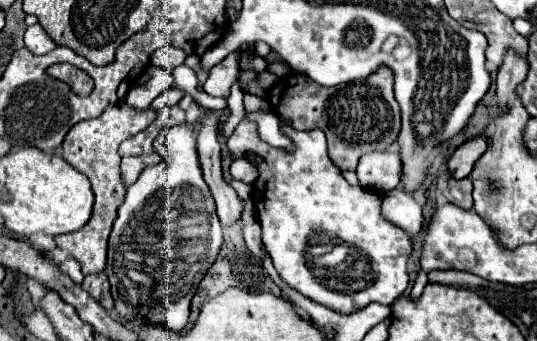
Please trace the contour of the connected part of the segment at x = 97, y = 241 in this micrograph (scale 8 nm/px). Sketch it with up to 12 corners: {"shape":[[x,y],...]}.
{"shape":[[110,104],[70,128],[62,156],[88,176],[94,212],[56,236],[84,274],[104,270],[126,186],[118,146],[154,108]]}

